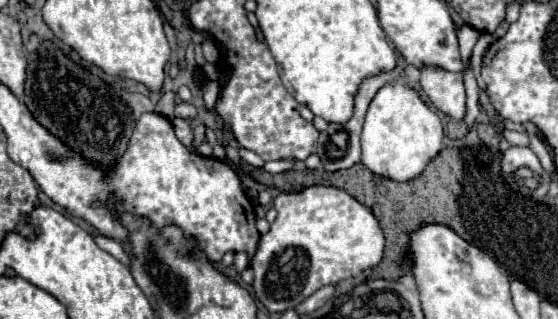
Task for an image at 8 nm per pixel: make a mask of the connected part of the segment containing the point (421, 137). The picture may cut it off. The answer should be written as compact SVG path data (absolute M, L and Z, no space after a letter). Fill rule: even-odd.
M402 83L384 85L372 99L362 129L362 165L392 181L412 181L442 151L440 117L426 107L418 93Z

